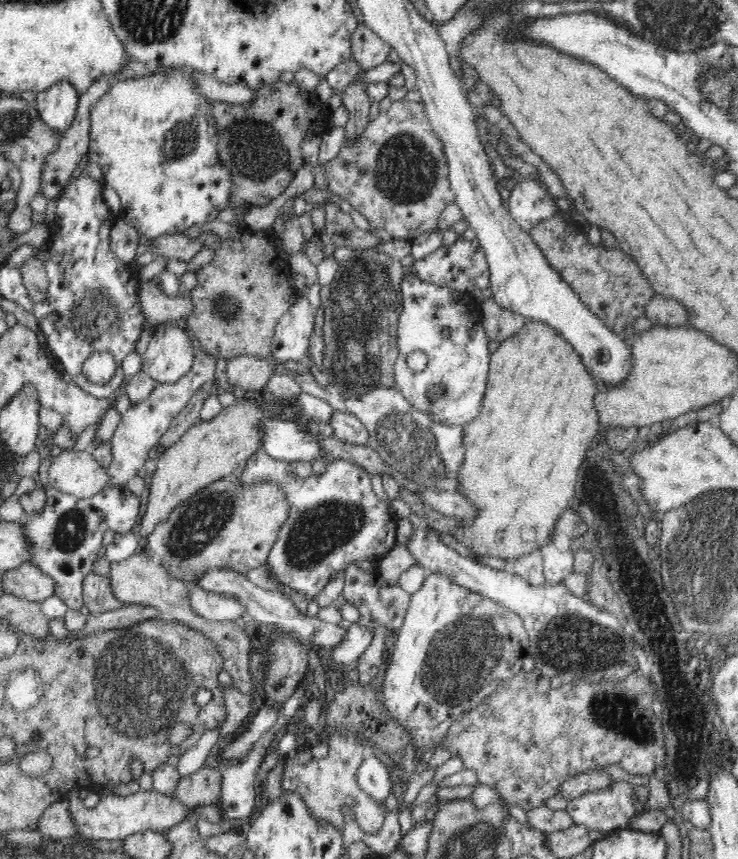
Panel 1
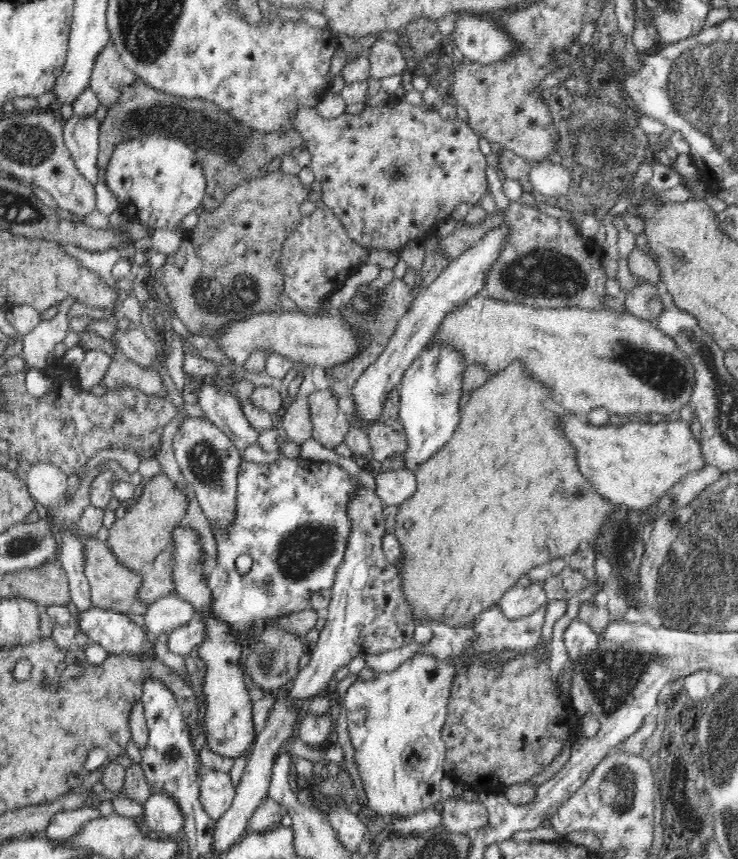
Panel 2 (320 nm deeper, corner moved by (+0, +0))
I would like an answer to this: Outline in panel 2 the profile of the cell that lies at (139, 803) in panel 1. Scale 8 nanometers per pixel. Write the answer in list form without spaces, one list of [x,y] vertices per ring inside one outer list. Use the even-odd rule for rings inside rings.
[[[81,807],[74,810],[57,812],[51,818],[43,836],[52,841],[70,840],[89,820],[102,817],[96,807]]]

